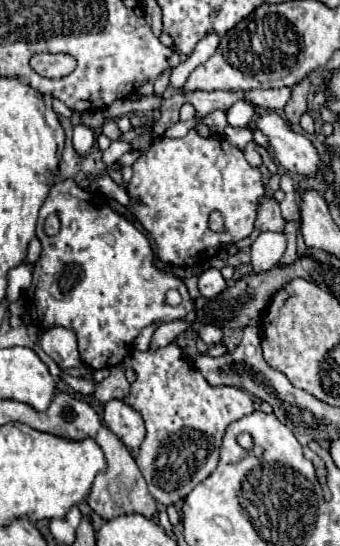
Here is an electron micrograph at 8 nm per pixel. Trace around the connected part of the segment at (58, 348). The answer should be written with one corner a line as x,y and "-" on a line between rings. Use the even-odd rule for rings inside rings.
51,328
41,336
41,346
49,358
57,362
61,370
73,368
81,362
79,348
77,348
77,336
73,330
67,328

